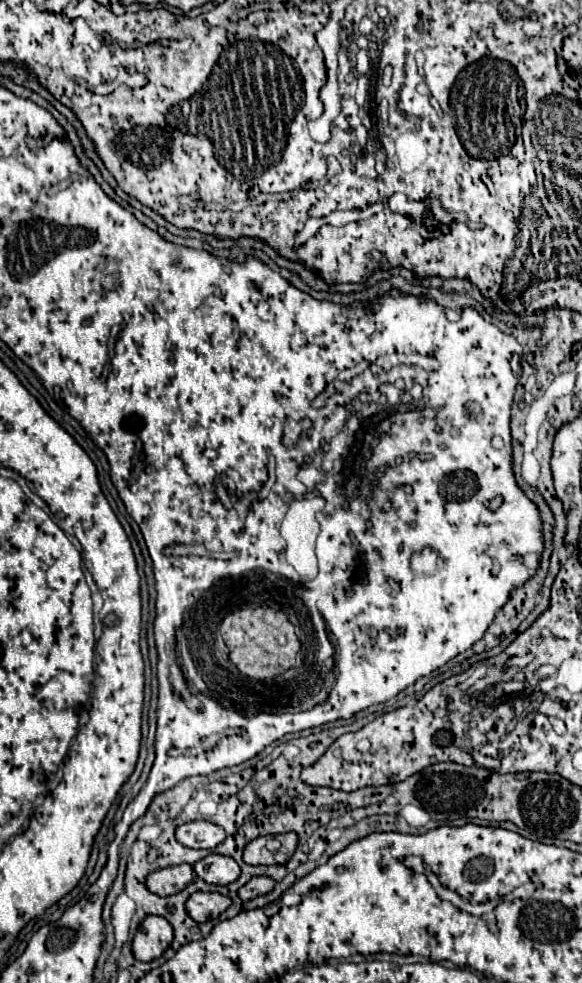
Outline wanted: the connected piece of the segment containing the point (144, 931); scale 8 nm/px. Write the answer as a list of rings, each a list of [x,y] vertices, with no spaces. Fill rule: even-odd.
[[[146,917],[142,929],[138,929],[134,935],[132,953],[138,961],[152,961],[168,949],[172,937],[172,925],[164,921],[164,917]]]

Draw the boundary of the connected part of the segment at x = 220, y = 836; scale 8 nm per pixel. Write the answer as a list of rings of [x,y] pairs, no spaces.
[[[190,821],[176,827],[176,839],[184,847],[192,849],[214,849],[226,837],[224,829],[210,821]]]

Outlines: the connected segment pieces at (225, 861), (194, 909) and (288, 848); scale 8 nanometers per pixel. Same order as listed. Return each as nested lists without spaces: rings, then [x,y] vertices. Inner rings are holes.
[[[210,853],[198,863],[194,863],[194,871],[200,879],[204,879],[206,883],[214,883],[214,885],[228,885],[236,881],[240,875],[238,863],[232,857],[218,855],[218,853]]]
[[[196,891],[194,895],[188,897],[186,901],[186,909],[188,915],[196,921],[196,923],[204,923],[210,919],[216,919],[222,911],[226,911],[230,907],[230,897],[224,897],[220,893],[206,893],[206,891]]]
[[[280,833],[280,835],[276,835],[276,839],[282,843],[282,849],[284,849],[288,855],[294,853],[296,843],[298,843],[298,835],[296,835],[296,833]]]

